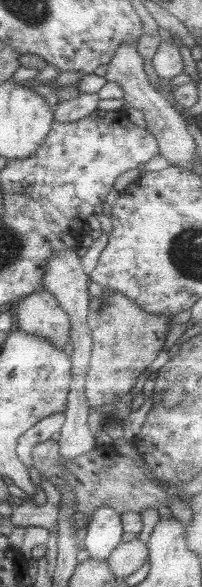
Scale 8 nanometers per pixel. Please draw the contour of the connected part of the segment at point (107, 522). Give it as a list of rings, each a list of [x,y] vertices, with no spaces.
[[[97,507],[86,523],[86,537],[80,546],[87,551],[87,557],[106,560],[111,550],[121,541],[123,532],[117,512],[109,507]]]

